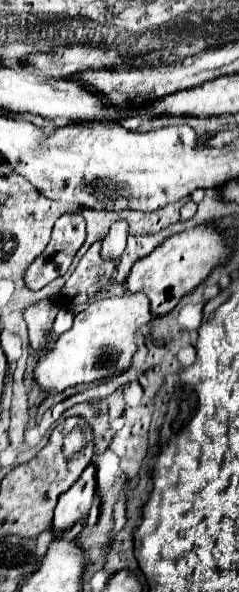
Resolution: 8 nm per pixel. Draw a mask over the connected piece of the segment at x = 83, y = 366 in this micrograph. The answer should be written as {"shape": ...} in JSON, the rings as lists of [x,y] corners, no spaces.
{"shape":[[[129,294],[121,298],[105,298],[89,304],[75,316],[73,328],[57,338],[47,350],[41,352],[35,368],[35,380],[43,390],[61,392],[69,386],[91,384],[127,370],[139,350],[141,338],[153,340],[149,324],[153,320],[149,298],[145,294]]]}

